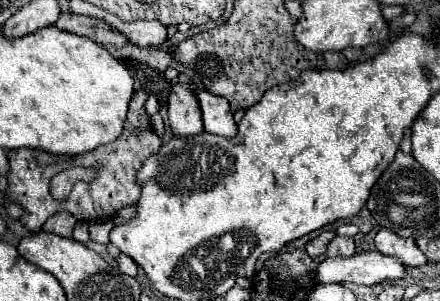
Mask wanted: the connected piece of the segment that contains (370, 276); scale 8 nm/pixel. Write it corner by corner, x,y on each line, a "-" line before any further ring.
380,251
360,253
352,257
328,257
316,269
316,283
360,283
360,285
378,285
378,283
396,283
406,279
406,265
388,257

